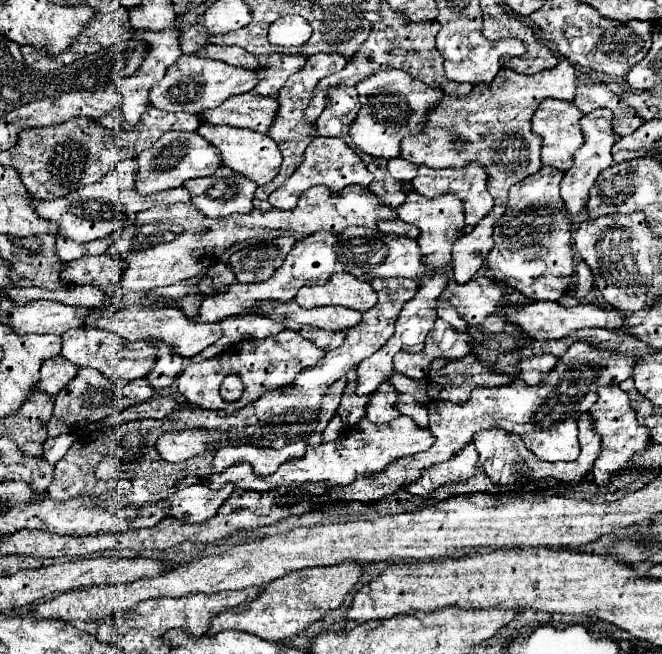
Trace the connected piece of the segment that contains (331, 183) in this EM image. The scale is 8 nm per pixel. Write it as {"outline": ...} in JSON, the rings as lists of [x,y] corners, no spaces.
{"outline":[[[316,136],[314,140],[310,142],[310,146],[304,152],[304,162],[294,170],[294,174],[280,188],[276,188],[270,194],[268,202],[274,208],[280,208],[280,210],[294,208],[296,202],[298,202],[298,196],[304,190],[308,190],[310,186],[316,186],[316,184],[328,186],[332,192],[340,192],[348,184],[364,184],[364,186],[368,186],[368,182],[372,180],[372,174],[368,172],[368,168],[360,160],[360,156],[354,150],[350,150],[342,140],[338,140],[338,138],[322,138],[322,136]]]}

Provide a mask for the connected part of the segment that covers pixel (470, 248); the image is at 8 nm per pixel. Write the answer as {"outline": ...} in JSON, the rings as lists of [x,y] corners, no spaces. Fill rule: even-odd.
{"outline":[[[562,58],[554,68],[536,72],[532,76],[518,74],[510,68],[502,68],[496,78],[486,86],[474,86],[466,96],[444,94],[426,114],[422,130],[408,134],[402,140],[400,156],[412,164],[426,164],[430,168],[458,168],[472,160],[482,162],[488,172],[488,192],[494,198],[494,208],[470,234],[460,236],[452,248],[454,280],[468,282],[484,266],[488,250],[494,246],[492,230],[496,220],[506,212],[508,190],[512,184],[522,182],[526,176],[538,172],[540,146],[538,138],[530,134],[530,114],[534,114],[538,102],[544,98],[572,100],[576,94],[574,66]],[[464,104],[464,116],[462,116]],[[464,118],[464,122],[462,122]]]}

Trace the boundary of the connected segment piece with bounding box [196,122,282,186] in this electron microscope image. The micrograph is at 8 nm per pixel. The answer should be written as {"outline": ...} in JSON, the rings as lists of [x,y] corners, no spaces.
{"outline":[[[200,124],[196,130],[206,142],[214,144],[220,154],[222,154],[222,162],[224,166],[244,174],[246,178],[254,180],[258,186],[268,184],[270,180],[274,180],[274,176],[278,174],[280,162],[282,162],[282,154],[276,146],[276,142],[260,132],[254,130],[246,130],[246,128],[232,128],[232,126],[214,126],[214,124]]]}

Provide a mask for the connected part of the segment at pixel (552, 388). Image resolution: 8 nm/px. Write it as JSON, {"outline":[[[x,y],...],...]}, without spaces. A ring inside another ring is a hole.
{"outline":[[[574,342],[570,350],[558,360],[554,370],[538,386],[526,386],[522,380],[516,378],[506,386],[478,386],[472,390],[470,398],[460,404],[434,400],[428,404],[430,430],[436,436],[434,446],[422,454],[394,460],[382,474],[378,474],[378,478],[374,478],[374,482],[354,482],[354,486],[338,486],[338,490],[334,490],[334,500],[376,502],[384,496],[392,496],[398,492],[398,488],[404,490],[408,484],[416,482],[426,468],[452,460],[458,450],[472,442],[472,436],[476,432],[490,428],[502,428],[518,434],[524,440],[526,448],[546,462],[570,462],[580,454],[576,438],[578,414],[590,410],[590,406],[596,402],[596,390],[600,386],[618,386],[622,380],[630,378],[638,360],[638,356],[604,350],[588,342]]]}

